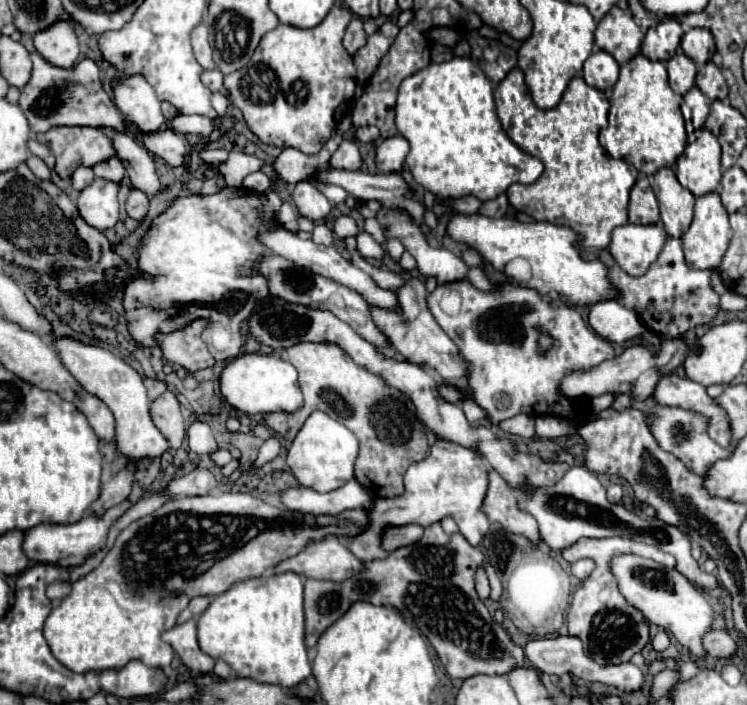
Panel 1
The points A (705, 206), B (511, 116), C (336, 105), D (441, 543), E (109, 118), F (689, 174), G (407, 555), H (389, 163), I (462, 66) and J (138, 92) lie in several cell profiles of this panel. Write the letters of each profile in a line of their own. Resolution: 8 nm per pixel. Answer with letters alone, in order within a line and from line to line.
A
B
C
D G
E
F
H
I
J

